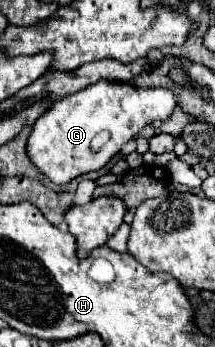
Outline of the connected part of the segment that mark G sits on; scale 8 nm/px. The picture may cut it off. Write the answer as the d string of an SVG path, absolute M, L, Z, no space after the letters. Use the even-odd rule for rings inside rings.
M100 80L84 90L54 102L40 114L32 126L26 142L30 162L46 174L54 184L68 184L70 180L104 168L114 158L122 144L132 140L146 124L166 120L176 108L170 90L164 88L134 88L124 82Z

